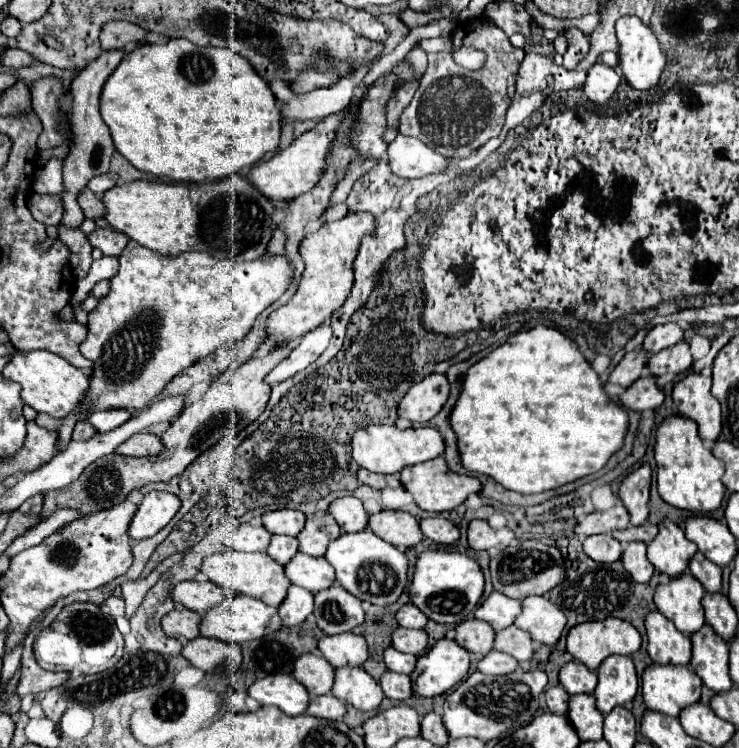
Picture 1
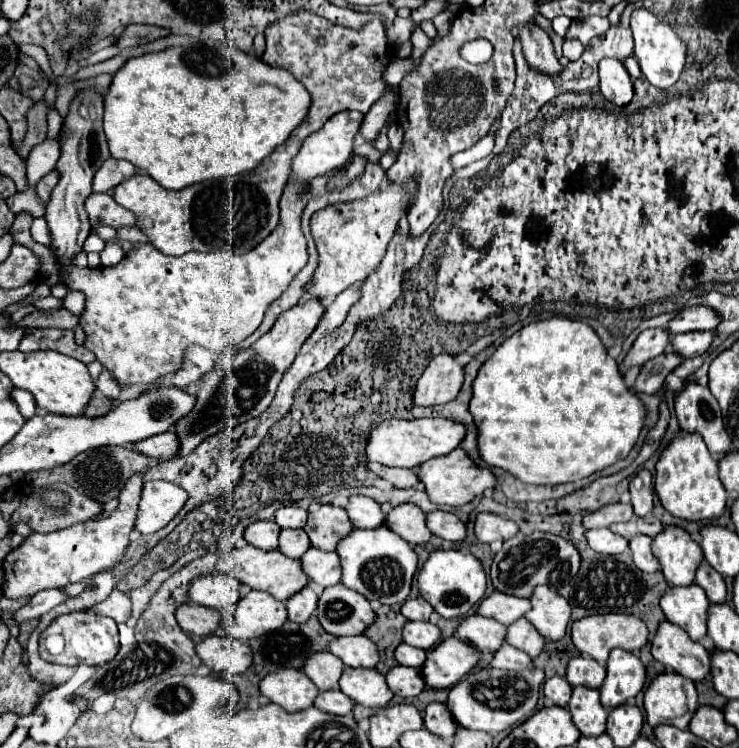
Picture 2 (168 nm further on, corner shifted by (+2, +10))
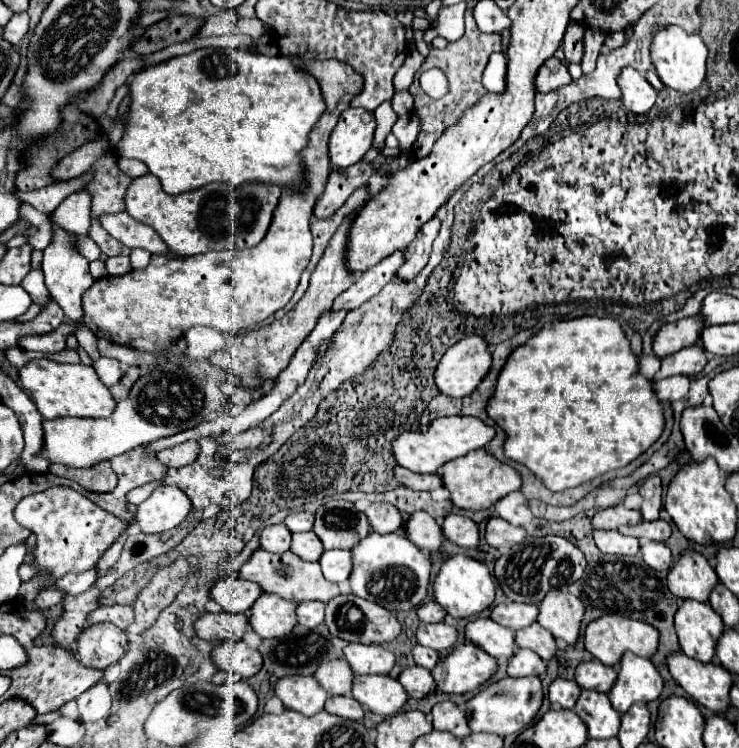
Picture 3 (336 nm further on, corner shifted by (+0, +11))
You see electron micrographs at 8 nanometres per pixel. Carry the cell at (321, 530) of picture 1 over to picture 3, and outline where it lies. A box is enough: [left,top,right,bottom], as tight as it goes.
[314,499,370,549]

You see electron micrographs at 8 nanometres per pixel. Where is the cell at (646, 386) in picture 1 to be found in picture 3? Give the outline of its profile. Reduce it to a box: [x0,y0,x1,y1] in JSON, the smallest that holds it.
[654,345,708,381]

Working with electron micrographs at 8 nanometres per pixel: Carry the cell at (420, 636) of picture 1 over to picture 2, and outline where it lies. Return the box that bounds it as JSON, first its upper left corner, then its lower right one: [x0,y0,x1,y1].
[402,622,440,650]

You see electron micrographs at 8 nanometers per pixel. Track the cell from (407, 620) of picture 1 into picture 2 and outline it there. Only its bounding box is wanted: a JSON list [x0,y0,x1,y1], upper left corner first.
[402,598,432,620]

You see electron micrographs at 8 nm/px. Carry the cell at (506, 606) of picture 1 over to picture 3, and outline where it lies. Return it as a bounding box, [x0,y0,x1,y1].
[492,601,538,631]

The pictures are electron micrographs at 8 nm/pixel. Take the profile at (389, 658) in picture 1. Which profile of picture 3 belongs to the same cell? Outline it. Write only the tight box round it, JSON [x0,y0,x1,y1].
[414,645,440,669]

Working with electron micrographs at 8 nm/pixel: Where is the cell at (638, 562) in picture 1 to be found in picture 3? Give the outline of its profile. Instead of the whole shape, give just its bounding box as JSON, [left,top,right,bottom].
[640,541,672,571]

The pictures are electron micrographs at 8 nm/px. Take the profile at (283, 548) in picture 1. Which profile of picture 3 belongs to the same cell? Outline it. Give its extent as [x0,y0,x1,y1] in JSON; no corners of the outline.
[292,531,324,561]

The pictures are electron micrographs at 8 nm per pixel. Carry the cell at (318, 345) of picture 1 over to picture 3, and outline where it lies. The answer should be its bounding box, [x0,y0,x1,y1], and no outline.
[334,251,406,311]

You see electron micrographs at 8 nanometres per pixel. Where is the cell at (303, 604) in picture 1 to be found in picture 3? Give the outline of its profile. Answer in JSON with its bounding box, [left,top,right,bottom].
[296,601,326,629]

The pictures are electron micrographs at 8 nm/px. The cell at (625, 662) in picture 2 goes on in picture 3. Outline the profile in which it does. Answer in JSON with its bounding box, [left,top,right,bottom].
[610,653,664,713]

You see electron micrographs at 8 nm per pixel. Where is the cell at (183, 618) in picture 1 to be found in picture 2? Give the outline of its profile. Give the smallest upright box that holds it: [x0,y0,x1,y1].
[176,602,220,638]

